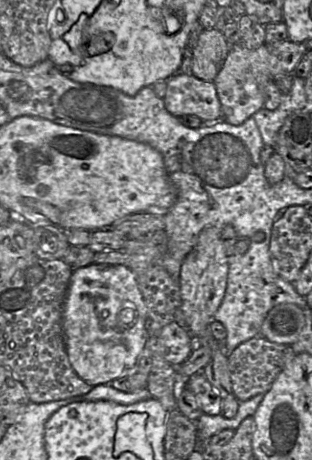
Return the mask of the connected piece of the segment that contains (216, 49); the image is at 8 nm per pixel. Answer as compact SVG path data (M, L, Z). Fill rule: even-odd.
M216 28L204 29L192 48L191 74L213 82L229 49L230 45L221 31Z

